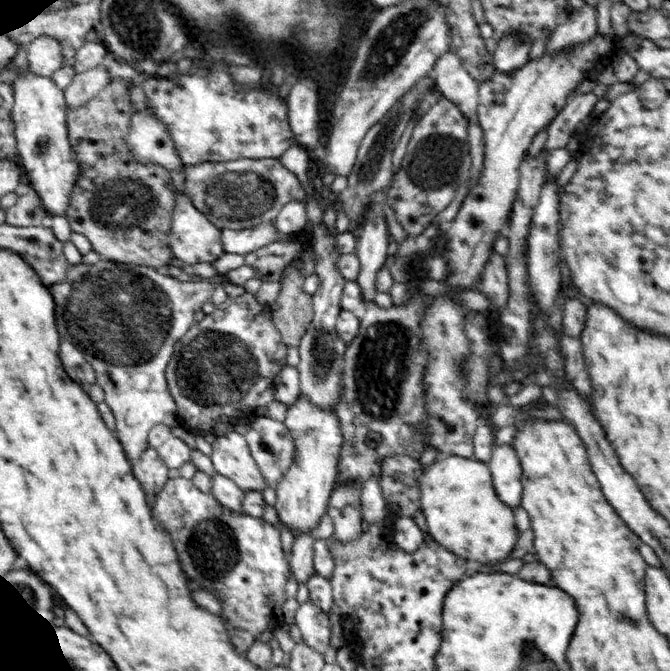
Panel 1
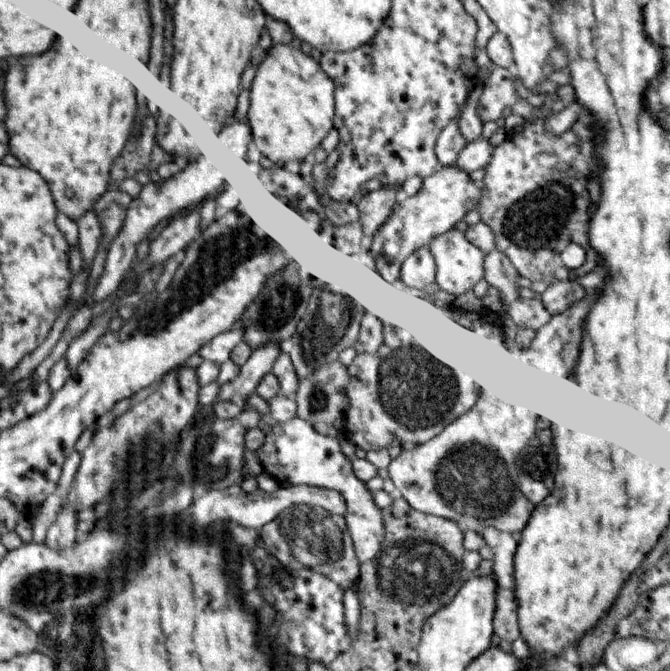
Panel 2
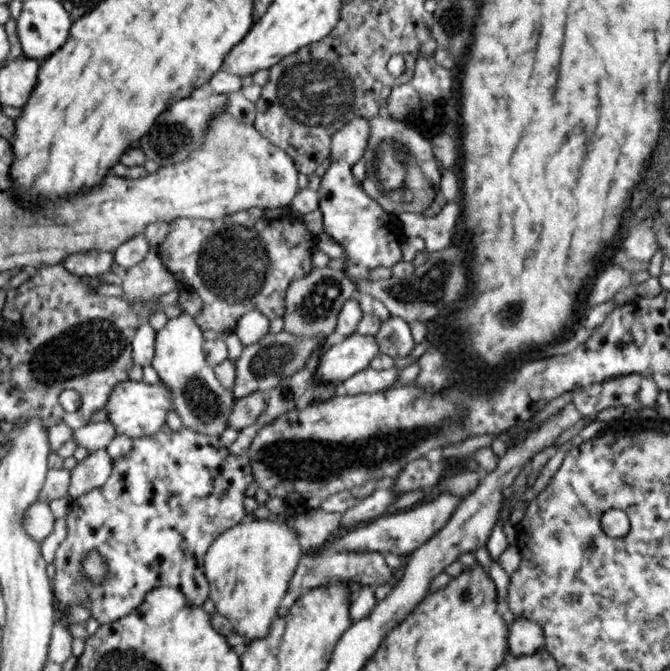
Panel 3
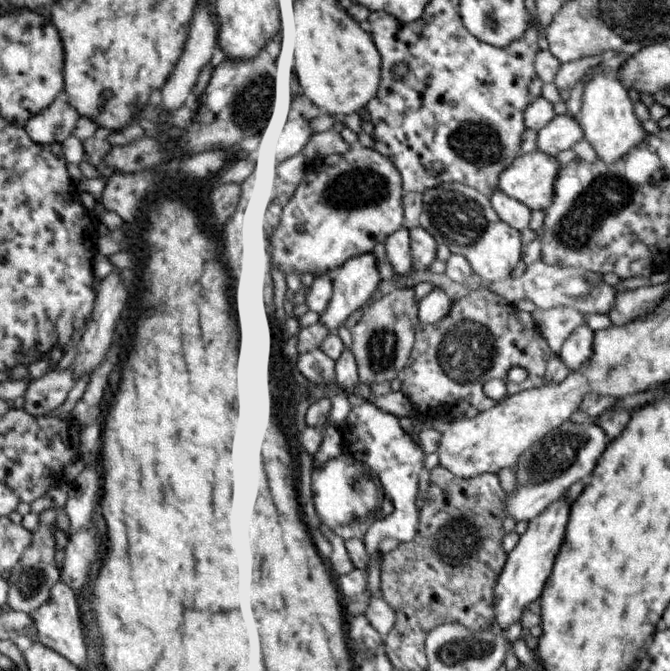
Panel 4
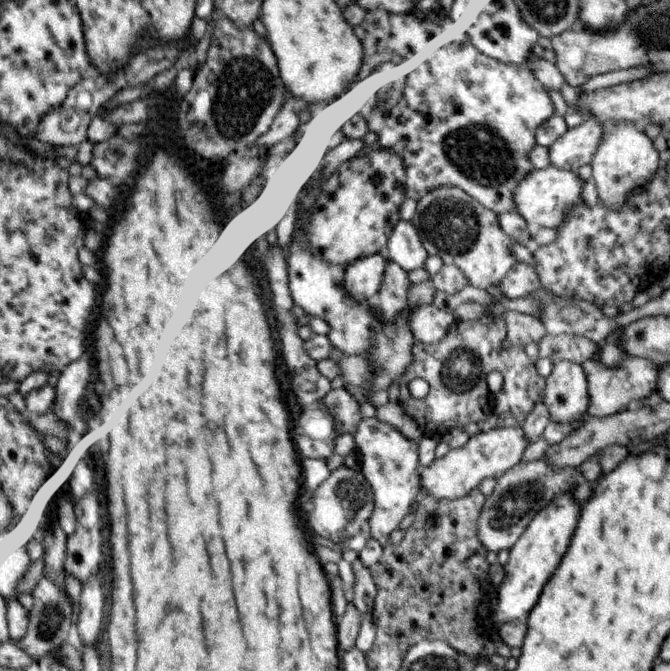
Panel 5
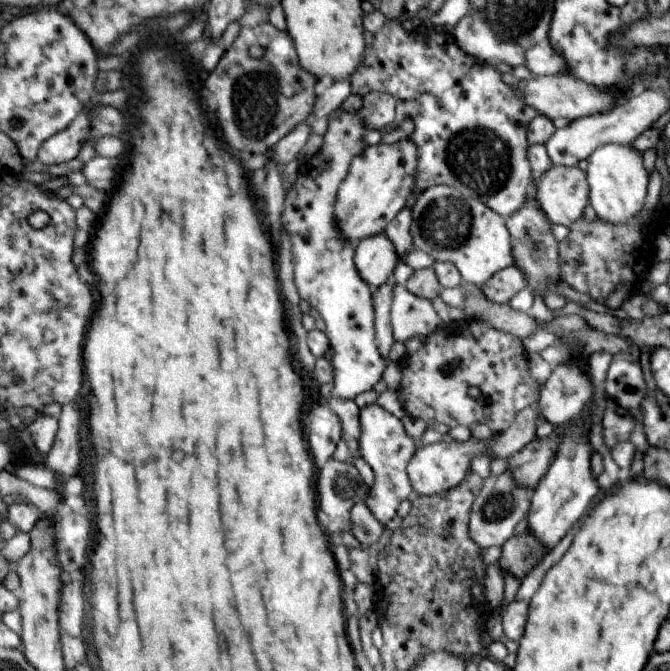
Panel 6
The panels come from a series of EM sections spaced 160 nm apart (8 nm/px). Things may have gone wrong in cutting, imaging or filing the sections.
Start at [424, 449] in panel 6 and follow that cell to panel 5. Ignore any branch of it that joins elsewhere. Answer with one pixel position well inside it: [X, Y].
[489, 455]

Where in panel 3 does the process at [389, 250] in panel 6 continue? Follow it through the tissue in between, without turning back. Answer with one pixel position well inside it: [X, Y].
[337, 361]

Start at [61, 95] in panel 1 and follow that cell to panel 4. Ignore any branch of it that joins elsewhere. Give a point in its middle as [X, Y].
[529, 566]

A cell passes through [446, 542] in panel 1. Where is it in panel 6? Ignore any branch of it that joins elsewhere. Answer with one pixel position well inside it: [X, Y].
[324, 14]

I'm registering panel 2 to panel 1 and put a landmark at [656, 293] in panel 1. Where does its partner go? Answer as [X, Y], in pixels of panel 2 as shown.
[9, 217]

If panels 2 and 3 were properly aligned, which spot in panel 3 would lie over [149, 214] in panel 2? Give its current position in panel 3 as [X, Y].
[419, 524]

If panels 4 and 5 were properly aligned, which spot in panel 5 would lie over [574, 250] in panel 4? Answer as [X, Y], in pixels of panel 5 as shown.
[562, 269]

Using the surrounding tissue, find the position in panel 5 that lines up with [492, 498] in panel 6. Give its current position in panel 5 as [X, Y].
[495, 507]

